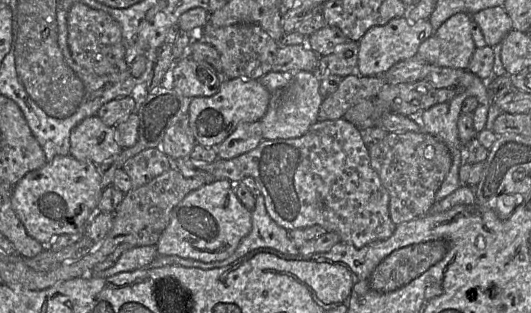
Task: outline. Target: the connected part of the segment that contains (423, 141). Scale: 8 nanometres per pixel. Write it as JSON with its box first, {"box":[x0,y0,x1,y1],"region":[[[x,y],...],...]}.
{"box":[368,132,452,226],"region":[[[424,132],[388,133],[368,149],[370,165],[389,193],[389,216],[397,226],[430,213],[452,157],[446,145]]]}

